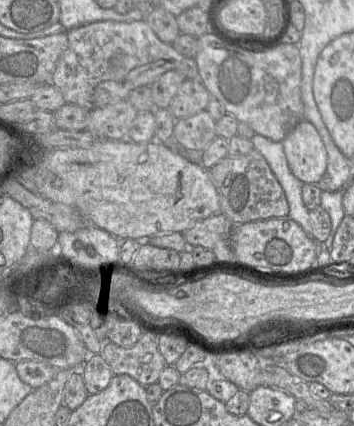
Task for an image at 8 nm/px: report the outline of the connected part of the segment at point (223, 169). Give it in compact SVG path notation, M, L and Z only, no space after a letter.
M255 149L239 157L226 156L208 171L218 193L220 210L234 224L288 216L289 205L284 190L266 159Z

